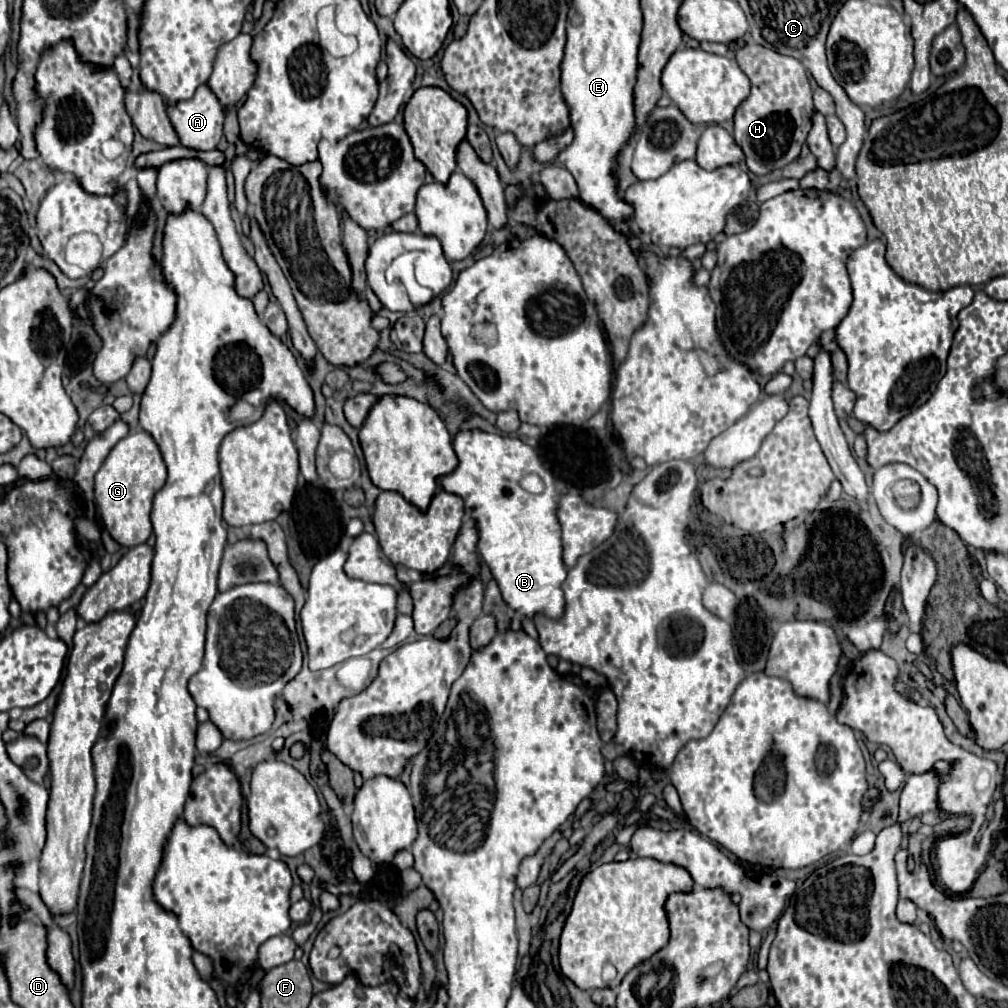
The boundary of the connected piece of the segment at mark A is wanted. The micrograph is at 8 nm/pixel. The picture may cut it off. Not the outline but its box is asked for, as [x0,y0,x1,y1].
[167,83,225,151]

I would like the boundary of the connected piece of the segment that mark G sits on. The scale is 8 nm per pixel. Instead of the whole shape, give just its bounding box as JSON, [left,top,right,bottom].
[95,431,167,547]

